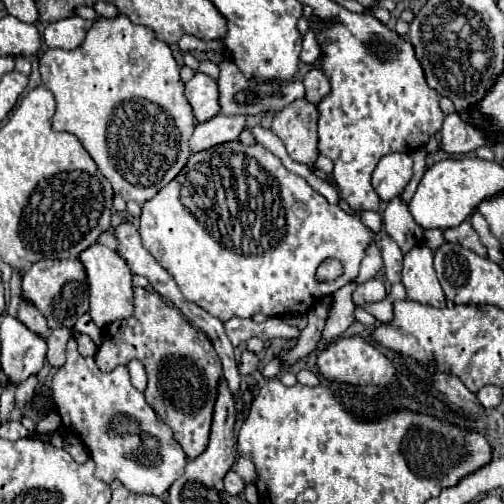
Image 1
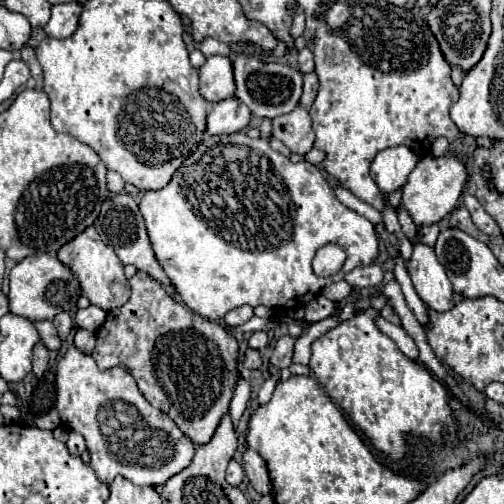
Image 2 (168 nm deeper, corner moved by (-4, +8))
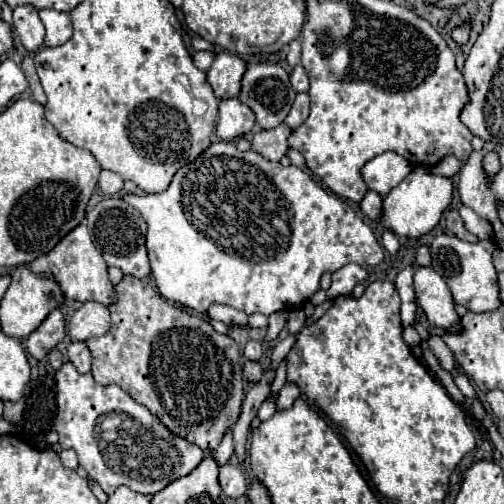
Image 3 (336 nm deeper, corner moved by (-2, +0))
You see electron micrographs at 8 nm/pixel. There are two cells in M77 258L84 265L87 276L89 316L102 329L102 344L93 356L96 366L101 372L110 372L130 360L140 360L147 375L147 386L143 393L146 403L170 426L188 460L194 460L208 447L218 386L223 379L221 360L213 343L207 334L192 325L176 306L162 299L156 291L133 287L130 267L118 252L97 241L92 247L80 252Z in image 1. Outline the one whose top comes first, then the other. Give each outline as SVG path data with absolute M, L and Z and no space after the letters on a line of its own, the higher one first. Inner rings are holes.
M97 241L92 247L86 248L77 256L84 265L89 291L89 316L94 324L104 329L115 320L129 318L134 312L133 285L130 267L118 252L99 244Z
M133 287L133 300L132 316L115 320L102 329L102 344L93 356L94 361L101 372L110 372L130 360L140 360L147 375L147 386L143 393L146 403L170 426L174 438L184 450L188 460L194 460L208 447L218 386L223 379L220 357L217 356L208 335L192 325L176 306L162 299L156 291Z

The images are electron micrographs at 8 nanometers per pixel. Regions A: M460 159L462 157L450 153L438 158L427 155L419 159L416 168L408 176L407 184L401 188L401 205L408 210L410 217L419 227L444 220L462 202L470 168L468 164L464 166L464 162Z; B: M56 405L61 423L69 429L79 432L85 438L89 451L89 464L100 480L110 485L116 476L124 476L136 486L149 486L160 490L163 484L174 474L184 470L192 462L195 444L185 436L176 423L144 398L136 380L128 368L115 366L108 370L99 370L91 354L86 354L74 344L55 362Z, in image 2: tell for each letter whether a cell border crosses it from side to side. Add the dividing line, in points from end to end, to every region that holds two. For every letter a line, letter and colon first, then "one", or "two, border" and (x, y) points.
A: one
B: one

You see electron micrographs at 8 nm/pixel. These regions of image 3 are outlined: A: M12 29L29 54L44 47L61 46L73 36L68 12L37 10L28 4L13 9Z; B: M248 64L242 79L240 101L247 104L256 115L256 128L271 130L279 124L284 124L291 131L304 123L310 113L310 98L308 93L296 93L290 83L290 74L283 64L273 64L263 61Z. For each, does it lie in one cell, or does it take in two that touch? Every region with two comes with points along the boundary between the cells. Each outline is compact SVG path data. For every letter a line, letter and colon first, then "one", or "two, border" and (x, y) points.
A: two, border (39, 10), (38, 16), (44, 28), (42, 43), (44, 46)
B: two, border (297, 93), (283, 119), (283, 123)

